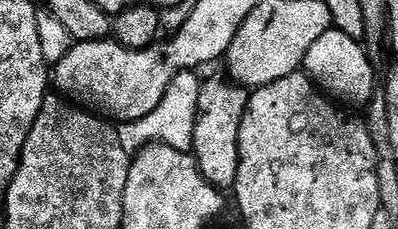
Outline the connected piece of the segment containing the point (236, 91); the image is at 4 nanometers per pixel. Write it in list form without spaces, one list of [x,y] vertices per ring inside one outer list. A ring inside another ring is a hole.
[[[222,79],[205,80],[200,89],[200,101],[196,113],[194,130],[194,160],[198,162],[200,173],[213,187],[233,188],[238,179],[238,138],[240,121],[250,100],[247,88]]]

